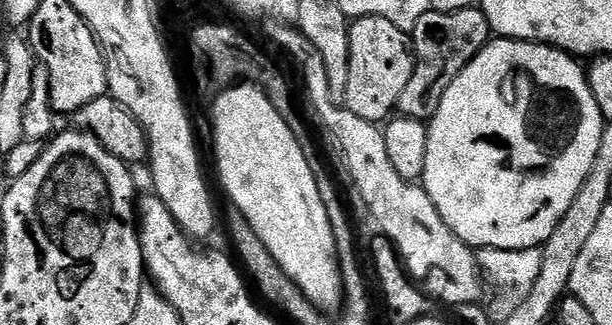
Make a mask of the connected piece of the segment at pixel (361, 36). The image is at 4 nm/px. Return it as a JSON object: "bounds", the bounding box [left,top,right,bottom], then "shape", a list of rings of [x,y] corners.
{"bounds":[343,16,414,124],"shape":[[[363,16],[349,24],[349,72],[343,106],[363,121],[384,124],[396,112],[399,93],[411,81],[414,53],[408,34],[379,16]]]}

